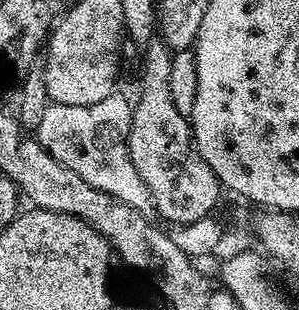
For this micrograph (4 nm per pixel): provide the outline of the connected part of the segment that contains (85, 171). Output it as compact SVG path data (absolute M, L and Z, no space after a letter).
M118 90L101 102L92 102L92 106L64 106L50 102L44 110L36 138L56 162L80 174L88 186L96 186L96 190L104 190L120 198L120 202L134 204L136 177L130 152L126 149L131 111L131 101L126 101Z

